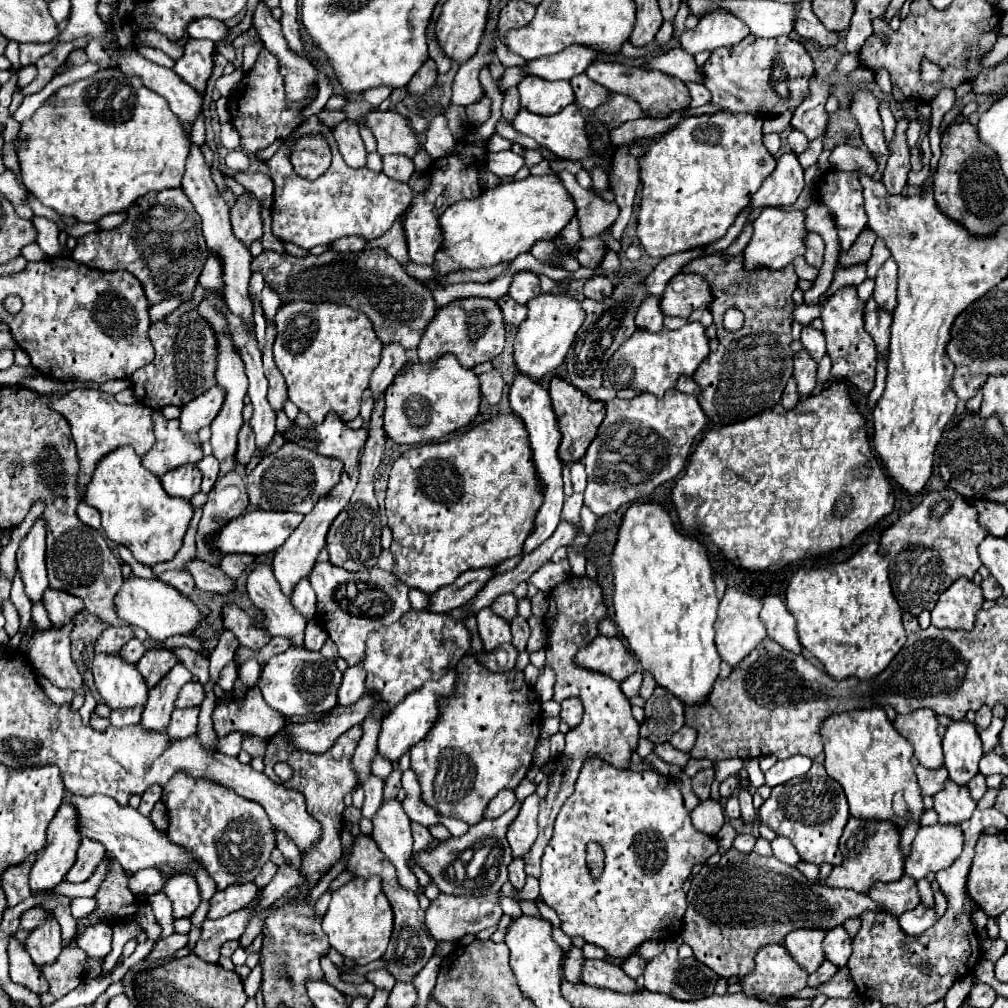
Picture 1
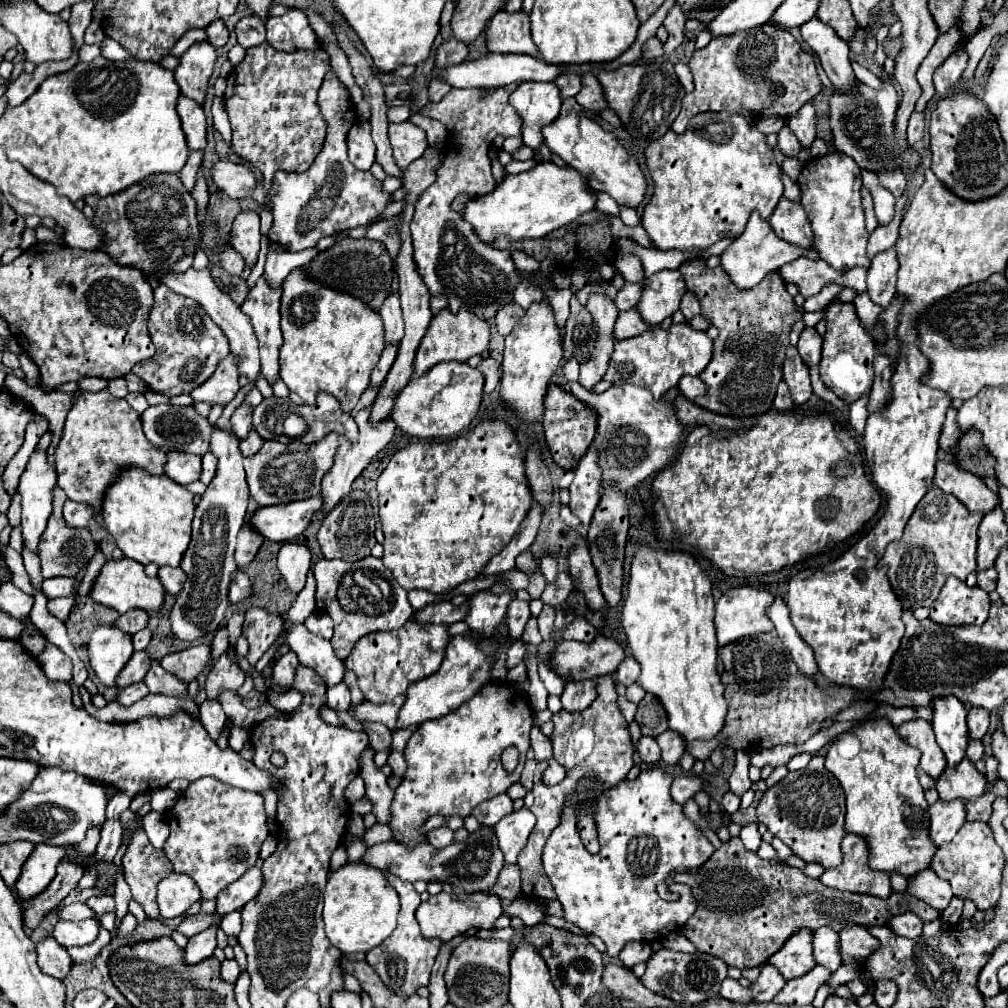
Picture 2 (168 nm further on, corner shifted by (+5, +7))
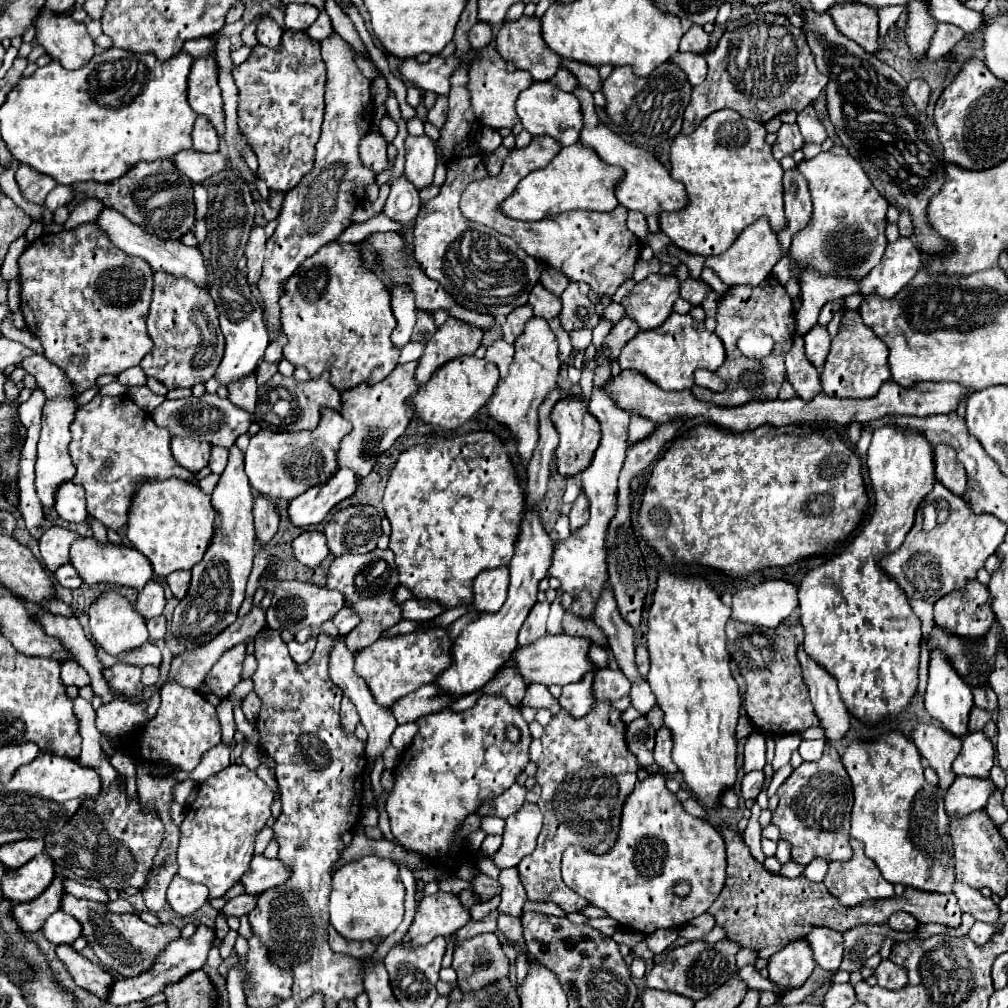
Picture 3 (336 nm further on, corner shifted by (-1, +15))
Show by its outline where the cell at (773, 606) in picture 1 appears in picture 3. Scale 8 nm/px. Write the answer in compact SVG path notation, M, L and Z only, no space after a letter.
M802 647L798 649L798 659L804 669L806 685L810 689L814 713L820 719L820 727L824 729L826 739L842 739L850 729L850 713L840 699L836 679L832 679L832 675L824 669L820 669L820 665L814 665L814 661L802 651Z

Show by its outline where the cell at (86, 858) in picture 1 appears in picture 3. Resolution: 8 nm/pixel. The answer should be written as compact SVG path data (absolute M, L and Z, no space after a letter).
M56 875L54 881L50 883L50 887L40 897L36 897L30 903L18 903L12 907L12 917L24 933L30 935L30 933L38 931L44 925L44 921L54 911L60 909L58 905L60 905L60 897L64 893L62 879L64 879L62 875Z

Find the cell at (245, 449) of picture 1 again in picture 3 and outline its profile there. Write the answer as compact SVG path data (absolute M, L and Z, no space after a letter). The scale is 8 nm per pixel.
M250 373L250 375L244 377L244 379L238 379L238 381L228 383L228 393L230 393L228 399L230 399L232 403L240 405L242 409L248 409L248 411L252 413L254 407L256 407L256 399L258 399L256 389L258 389L258 385L256 385L256 375Z

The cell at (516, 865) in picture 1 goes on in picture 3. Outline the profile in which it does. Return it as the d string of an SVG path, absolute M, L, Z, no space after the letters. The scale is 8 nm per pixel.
M510 867L510 869L502 869L500 871L500 885L502 885L502 893L500 893L500 907L498 911L504 915L512 915L512 917L522 917L522 907L526 903L526 891L520 885L520 877L518 877L518 869Z

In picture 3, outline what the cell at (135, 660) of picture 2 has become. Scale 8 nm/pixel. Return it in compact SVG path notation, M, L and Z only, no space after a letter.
M118 663L114 667L104 669L104 679L106 683L112 687L112 691L124 695L126 699L132 699L130 695L138 697L142 693L142 683L140 683L140 667L134 665L124 665Z

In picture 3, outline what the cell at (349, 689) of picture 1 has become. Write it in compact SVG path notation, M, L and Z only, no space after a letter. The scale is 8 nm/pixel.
M344 697L342 699L342 729L348 735L354 735L358 723L360 723L360 717L358 717L356 709L352 709L352 703L348 701L348 697Z

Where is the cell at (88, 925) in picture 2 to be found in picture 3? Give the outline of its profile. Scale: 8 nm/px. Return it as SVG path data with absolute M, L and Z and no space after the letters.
M64 911L52 913L46 919L46 923L42 925L44 937L50 943L54 943L54 945L62 945L62 943L68 943L70 945L74 939L80 937L80 931L82 931L80 929L80 923L72 915L68 915Z

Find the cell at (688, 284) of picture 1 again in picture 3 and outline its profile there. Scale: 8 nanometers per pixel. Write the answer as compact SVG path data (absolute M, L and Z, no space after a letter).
M650 275L636 283L630 295L622 299L622 307L640 331L656 329L672 313L672 305L678 299L678 285L674 275Z

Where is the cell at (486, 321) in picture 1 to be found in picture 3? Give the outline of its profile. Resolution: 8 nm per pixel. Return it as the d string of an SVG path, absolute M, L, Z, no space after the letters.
M448 317L448 321L434 333L432 341L428 341L426 345L426 351L416 367L416 381L424 385L444 363L462 355L474 355L474 351L480 347L482 335L482 329Z

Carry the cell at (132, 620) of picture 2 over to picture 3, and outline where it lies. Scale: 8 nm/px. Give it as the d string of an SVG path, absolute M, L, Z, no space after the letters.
M158 579L148 581L148 585L144 585L144 589L138 593L138 601L136 601L136 611L146 617L152 619L156 615L162 615L162 609L166 605L164 599L164 587Z

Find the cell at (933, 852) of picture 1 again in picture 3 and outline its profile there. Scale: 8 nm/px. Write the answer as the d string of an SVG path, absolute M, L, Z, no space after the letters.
M956 777L952 787L946 793L946 813L950 815L968 815L972 811L984 809L988 797L996 785L990 779L978 777Z

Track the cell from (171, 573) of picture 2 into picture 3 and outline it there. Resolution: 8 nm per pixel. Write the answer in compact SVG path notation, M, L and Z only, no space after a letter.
M176 571L176 573L170 573L166 577L166 583L172 591L172 595L176 599L182 599L188 591L188 585L190 585L190 571Z

